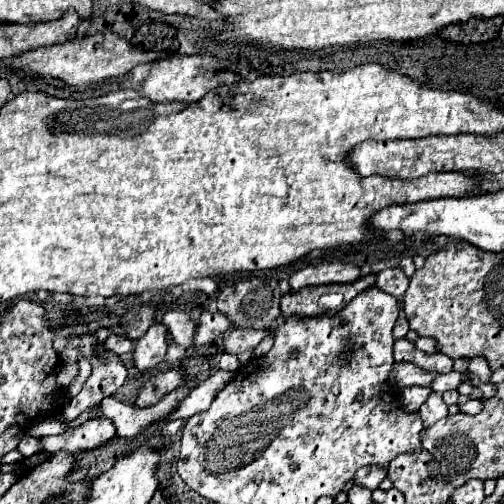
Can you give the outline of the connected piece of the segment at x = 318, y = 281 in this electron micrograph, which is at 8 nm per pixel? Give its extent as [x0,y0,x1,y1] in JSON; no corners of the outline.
[288,263,362,291]

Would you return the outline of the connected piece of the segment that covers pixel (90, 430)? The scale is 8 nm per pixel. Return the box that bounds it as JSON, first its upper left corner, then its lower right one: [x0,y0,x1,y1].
[40,419,116,455]

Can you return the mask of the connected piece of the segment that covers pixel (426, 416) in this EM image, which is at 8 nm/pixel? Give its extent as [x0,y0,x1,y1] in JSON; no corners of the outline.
[420,393,448,427]

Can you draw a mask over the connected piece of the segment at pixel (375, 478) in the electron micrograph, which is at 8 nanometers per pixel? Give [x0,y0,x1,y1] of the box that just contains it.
[352,467,386,491]

